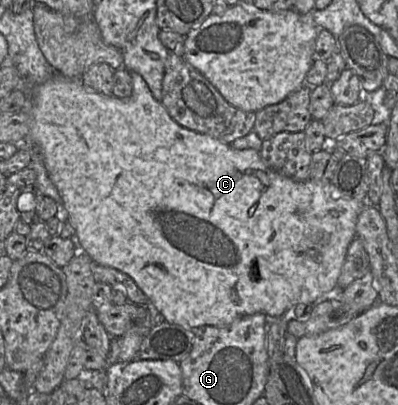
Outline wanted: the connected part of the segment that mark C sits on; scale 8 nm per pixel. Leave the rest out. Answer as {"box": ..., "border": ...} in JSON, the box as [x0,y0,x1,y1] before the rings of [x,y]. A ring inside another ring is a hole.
{"box":[19,72,365,329],"border":[[[130,72],[130,75],[133,82],[133,92],[129,98],[124,99],[117,98],[113,95],[106,96],[96,93],[90,89],[87,89],[82,84],[80,79],[68,79],[60,75],[56,75],[46,80],[42,84],[37,85],[33,88],[32,94],[29,94],[29,110],[27,111],[30,116],[29,140],[28,143],[26,143],[25,145],[19,146],[35,146],[42,153],[48,175],[53,184],[56,186],[63,200],[62,216],[63,218],[68,219],[74,226],[76,246],[80,247],[82,251],[87,253],[94,262],[102,266],[117,269],[130,276],[137,284],[137,286],[146,295],[149,303],[155,307],[155,309],[161,314],[164,320],[168,321],[169,323],[180,325],[186,329],[195,329],[202,326],[227,327],[238,318],[257,313],[265,314],[267,317],[271,317],[271,319],[276,318],[284,314],[289,314],[292,309],[299,303],[314,304],[319,297],[321,297],[325,293],[332,291],[336,286],[338,286],[338,277],[345,262],[348,247],[356,236],[356,223],[358,215],[365,206],[365,203],[363,201],[343,195],[343,193],[329,181],[317,181],[313,179],[308,179],[306,181],[299,182],[284,175],[281,175],[270,169],[263,162],[260,152],[255,149],[234,149],[230,146],[230,144],[226,144],[218,140],[217,138],[187,129],[179,125],[169,115],[168,111],[162,105],[162,103],[154,98],[143,77],[136,72]]]}

